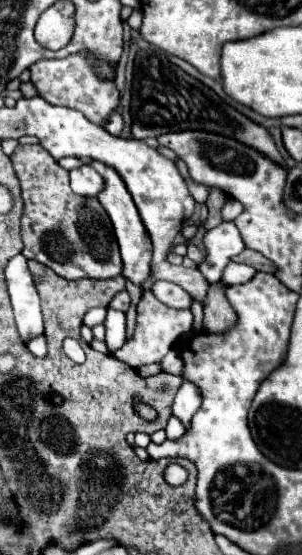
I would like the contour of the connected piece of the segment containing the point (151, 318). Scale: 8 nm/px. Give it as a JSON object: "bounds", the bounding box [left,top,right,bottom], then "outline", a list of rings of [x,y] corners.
{"bounds":[113,290,193,370],"outline":[[[147,290],[141,298],[141,302],[137,304],[137,326],[135,326],[135,334],[133,338],[127,340],[127,344],[123,348],[119,348],[113,356],[117,360],[123,360],[125,364],[133,366],[135,370],[139,366],[145,364],[153,364],[153,362],[161,362],[165,358],[165,354],[173,348],[175,340],[183,334],[187,334],[192,329],[193,314],[190,309],[176,310],[161,304],[151,290]]]}

